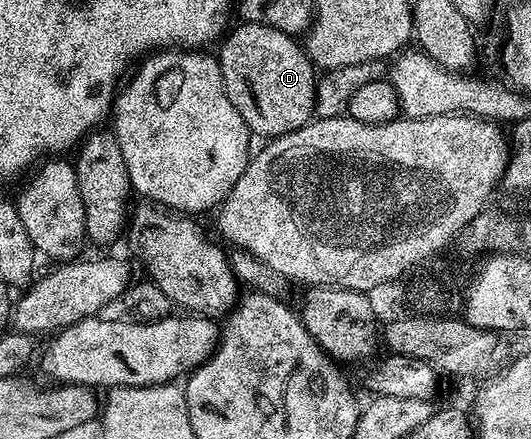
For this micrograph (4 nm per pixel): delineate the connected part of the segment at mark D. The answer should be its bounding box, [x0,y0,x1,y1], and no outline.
[216,23,316,139]

